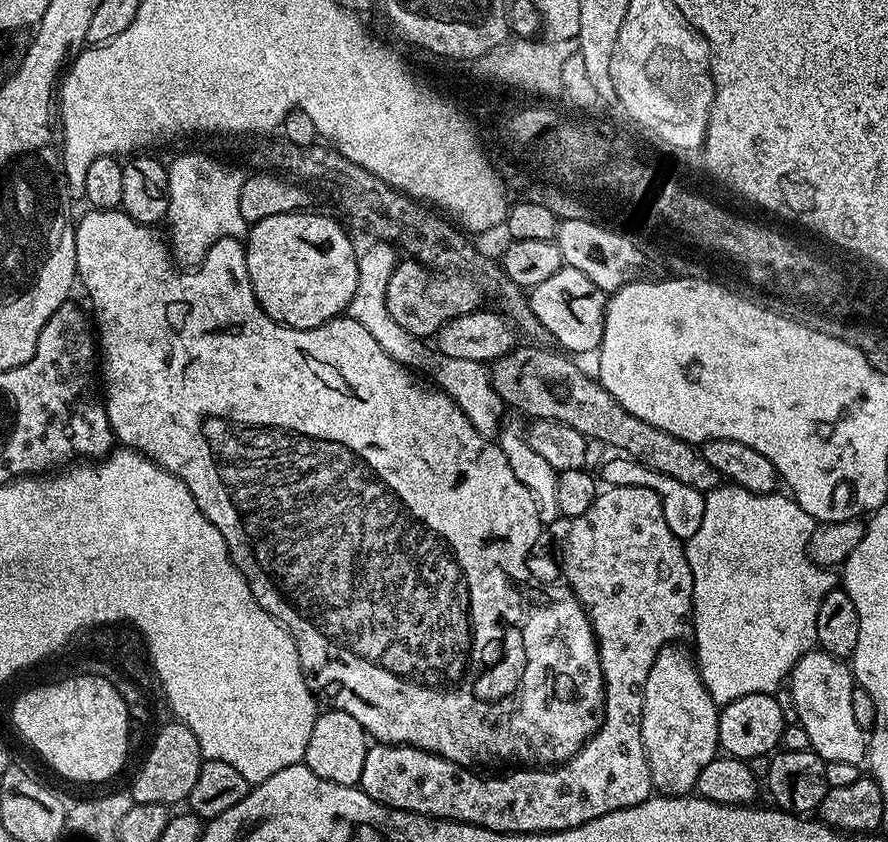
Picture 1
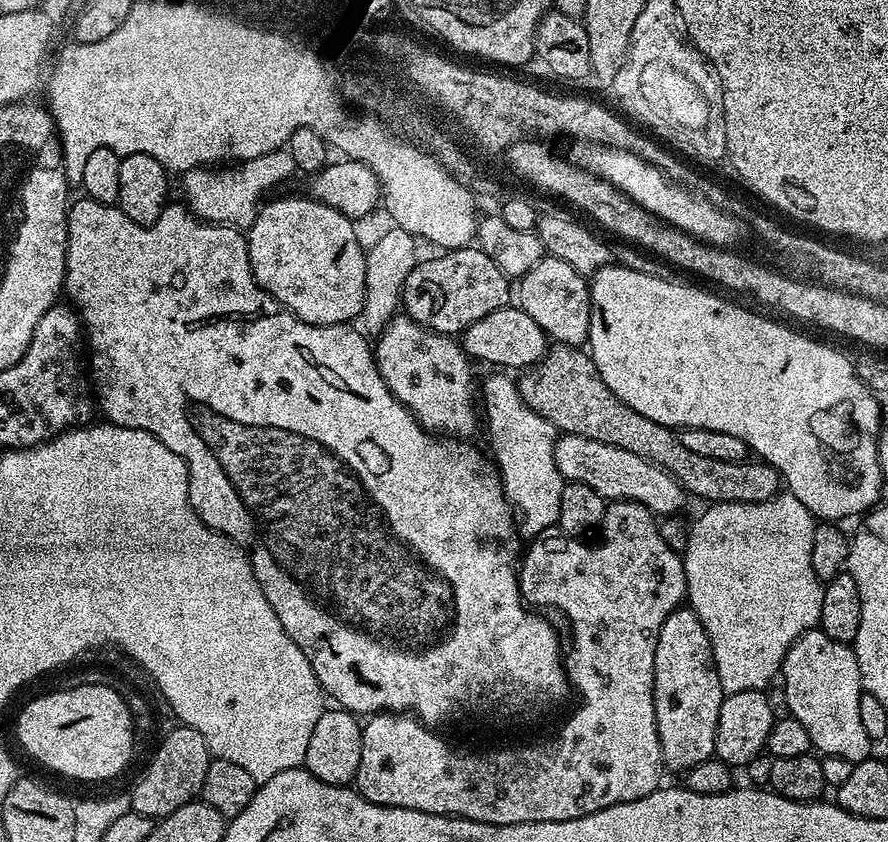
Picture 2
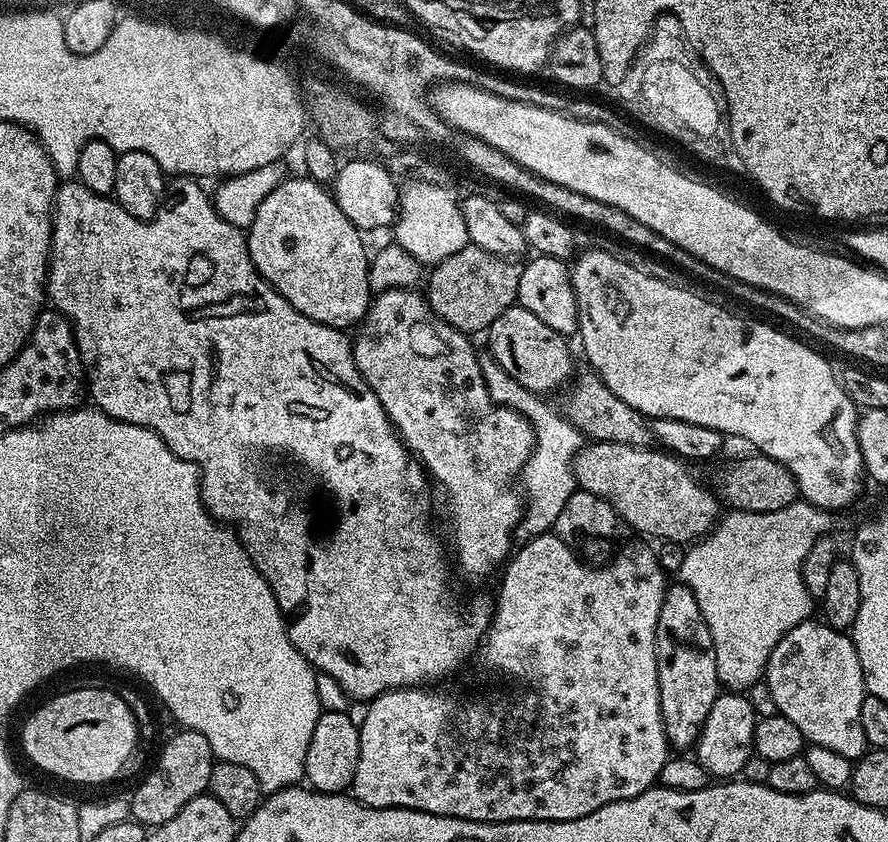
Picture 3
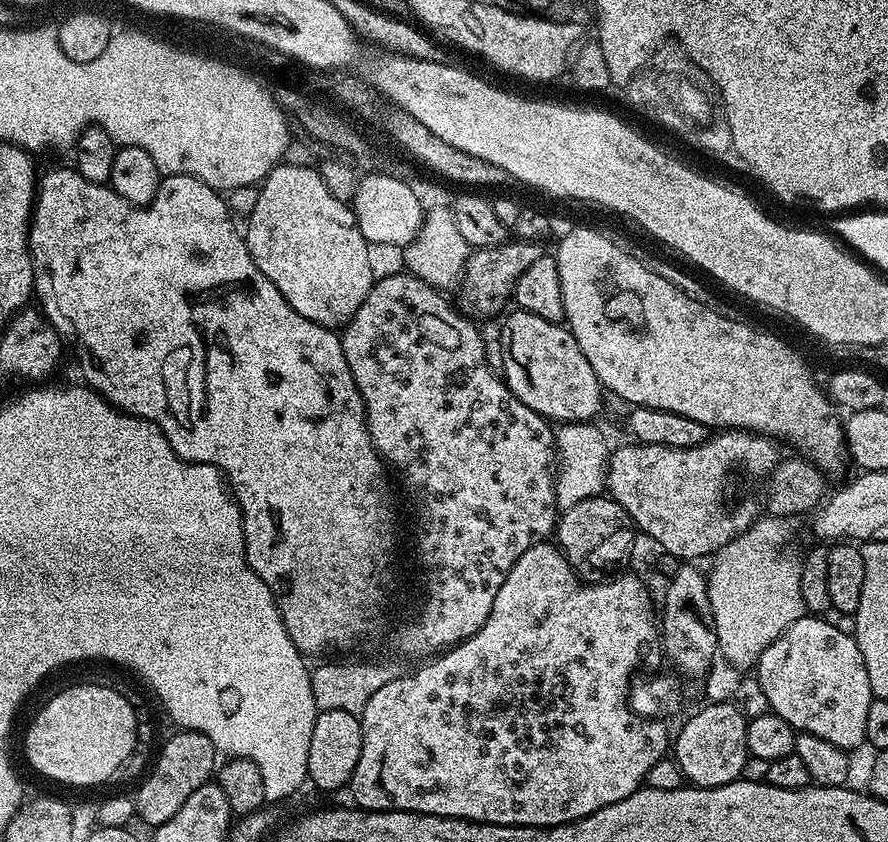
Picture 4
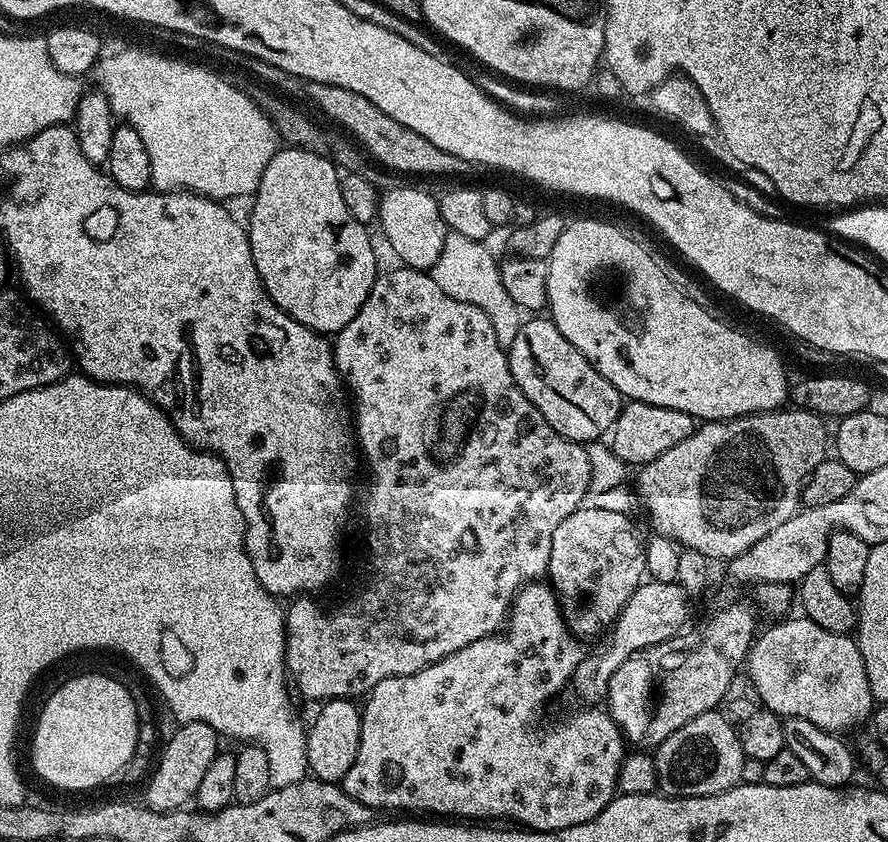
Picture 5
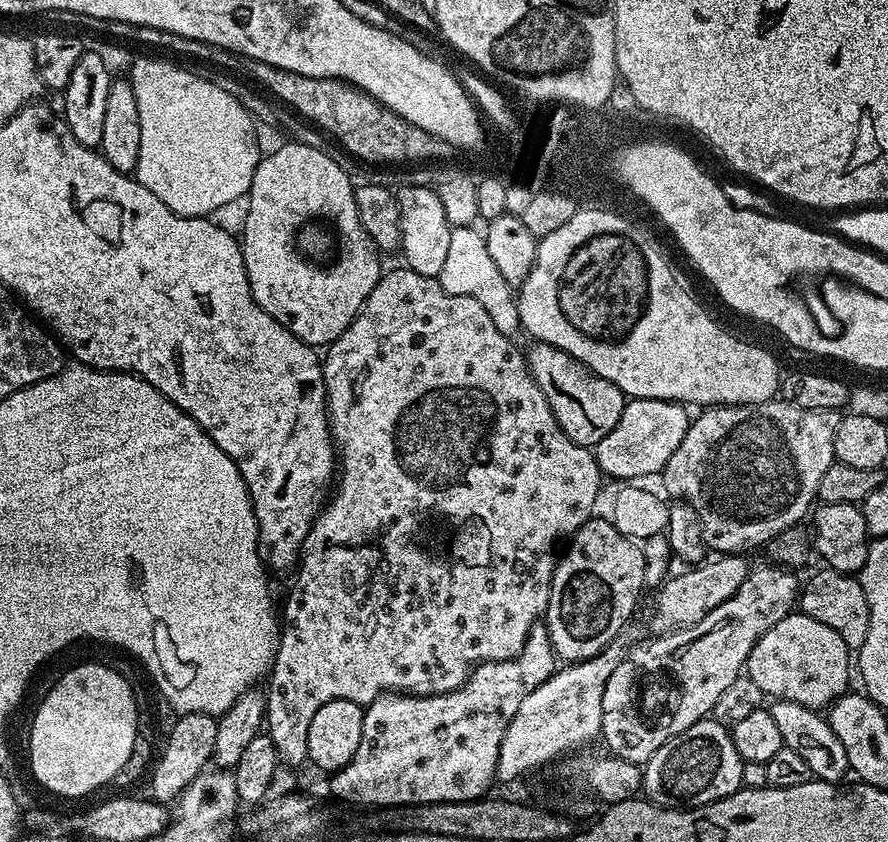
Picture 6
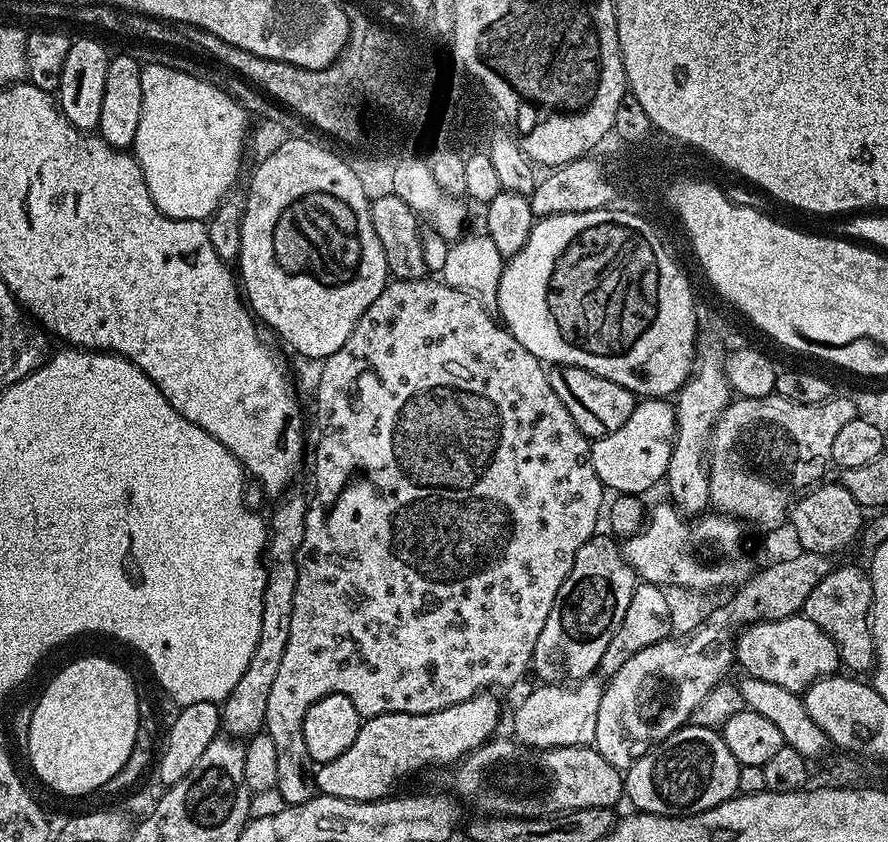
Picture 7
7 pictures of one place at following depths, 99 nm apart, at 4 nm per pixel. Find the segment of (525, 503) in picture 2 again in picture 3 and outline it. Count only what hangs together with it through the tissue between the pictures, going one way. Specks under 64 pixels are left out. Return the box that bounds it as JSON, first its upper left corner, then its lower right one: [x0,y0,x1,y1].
[477,348,582,534]

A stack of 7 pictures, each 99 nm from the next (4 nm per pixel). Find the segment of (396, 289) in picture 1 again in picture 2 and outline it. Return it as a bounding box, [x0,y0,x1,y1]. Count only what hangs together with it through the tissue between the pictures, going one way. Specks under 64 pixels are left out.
[402,246,510,334]

